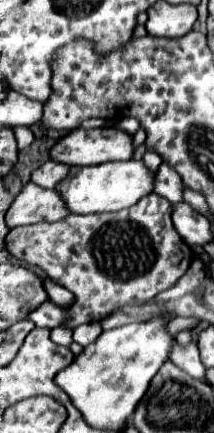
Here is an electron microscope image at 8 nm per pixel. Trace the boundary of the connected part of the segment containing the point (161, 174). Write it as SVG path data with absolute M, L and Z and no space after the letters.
M162 164L156 172L156 178L154 178L154 192L168 198L170 202L180 202L182 200L182 180L180 180L180 176L172 168Z

